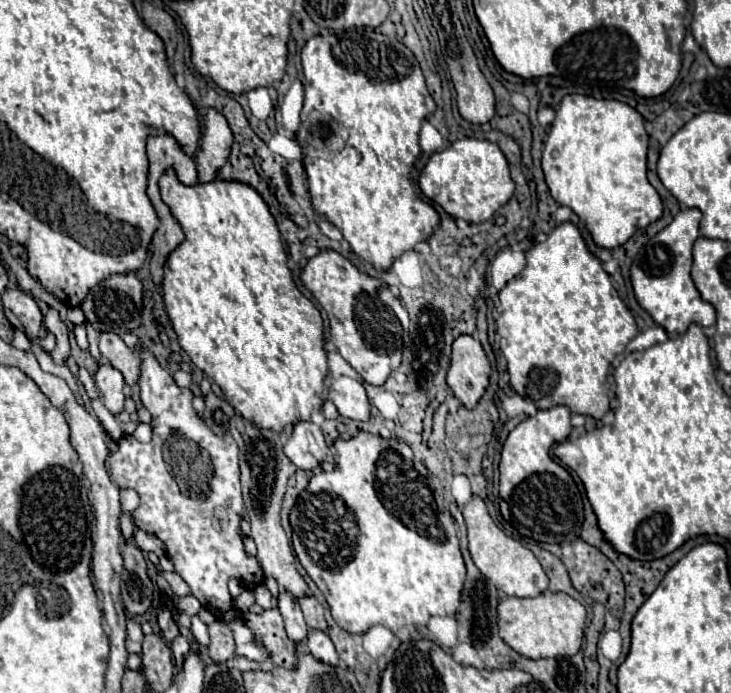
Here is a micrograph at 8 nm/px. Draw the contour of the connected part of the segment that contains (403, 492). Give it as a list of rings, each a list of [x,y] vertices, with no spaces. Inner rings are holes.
[[[360,431],[350,441],[336,439],[334,451],[336,451],[336,467],[334,467],[334,471],[316,473],[310,479],[308,489],[298,497],[298,501],[296,501],[296,505],[294,505],[292,513],[290,513],[294,551],[298,555],[302,567],[310,575],[310,579],[316,583],[316,587],[326,597],[334,621],[342,629],[346,629],[348,633],[362,635],[372,625],[384,625],[392,633],[398,633],[402,627],[410,627],[410,625],[412,627],[426,627],[428,619],[434,617],[434,615],[456,615],[458,605],[460,605],[464,577],[466,577],[466,565],[464,565],[464,559],[462,559],[462,553],[460,553],[460,543],[458,543],[458,537],[456,537],[456,529],[454,529],[452,517],[440,517],[438,505],[436,505],[436,499],[434,499],[434,491],[428,485],[428,477],[416,469],[412,449],[406,443],[398,441],[398,439],[382,439],[382,437],[376,437],[372,433]]]

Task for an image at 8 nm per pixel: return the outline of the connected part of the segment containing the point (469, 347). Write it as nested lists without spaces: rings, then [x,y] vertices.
[[[462,335],[452,345],[452,363],[448,371],[448,385],[456,399],[474,409],[486,393],[490,381],[490,361],[478,339]]]

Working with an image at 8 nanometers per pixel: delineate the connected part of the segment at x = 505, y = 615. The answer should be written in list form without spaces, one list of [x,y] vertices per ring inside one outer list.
[[[542,593],[532,599],[508,597],[498,605],[500,637],[528,659],[570,657],[580,651],[586,625],[586,609],[566,593]]]

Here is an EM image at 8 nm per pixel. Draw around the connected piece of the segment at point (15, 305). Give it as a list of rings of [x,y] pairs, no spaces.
[[[6,289],[2,295],[2,305],[22,321],[28,339],[38,337],[42,325],[42,313],[30,295],[26,295],[22,289]]]

